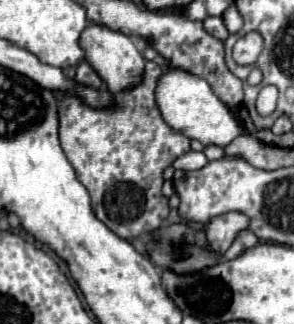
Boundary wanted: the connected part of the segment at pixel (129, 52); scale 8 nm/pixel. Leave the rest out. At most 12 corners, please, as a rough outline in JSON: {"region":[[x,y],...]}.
{"region":[[88,23],[84,59],[110,93],[142,81],[146,61],[132,37]]}

